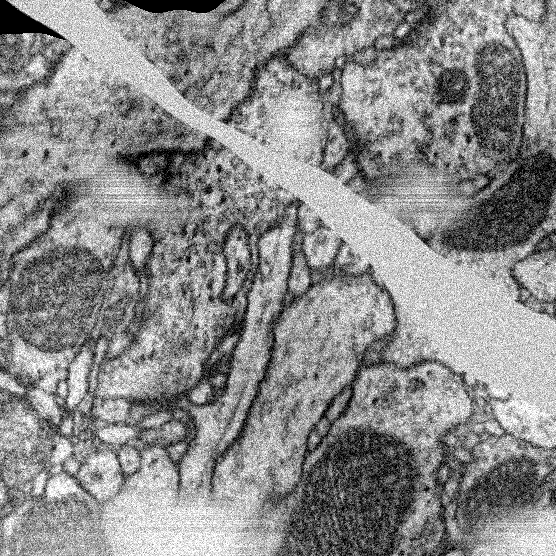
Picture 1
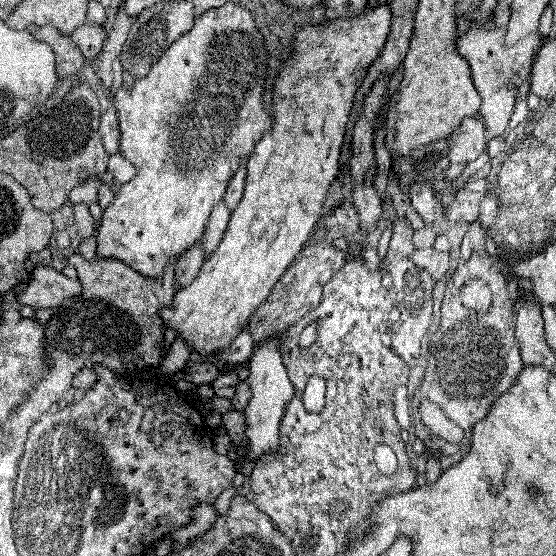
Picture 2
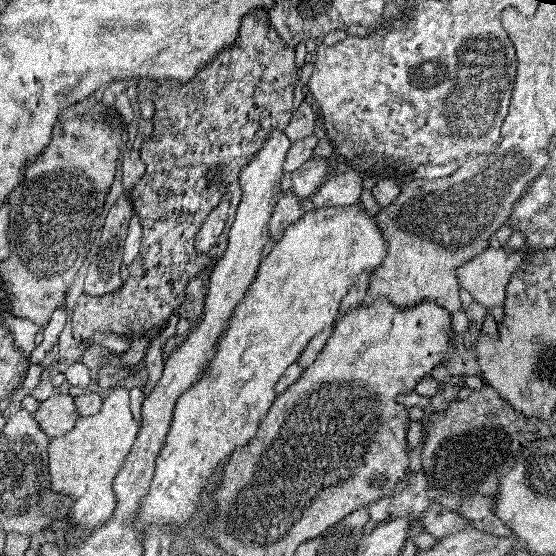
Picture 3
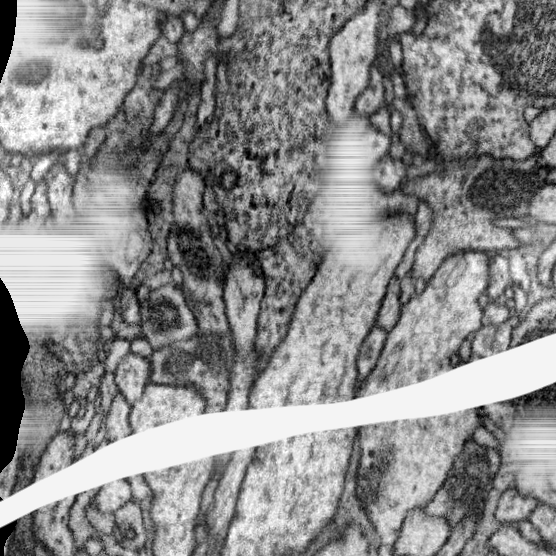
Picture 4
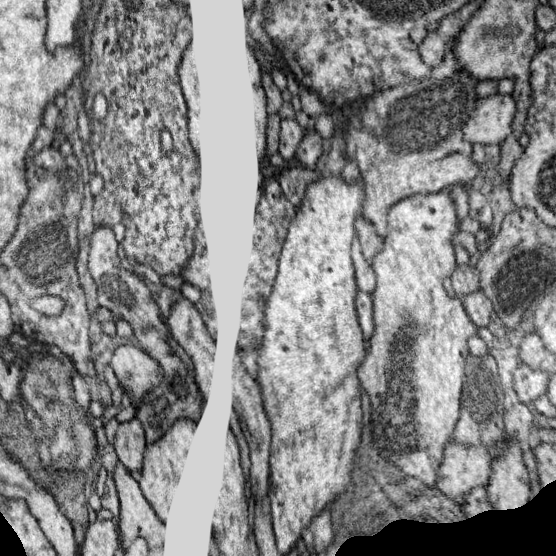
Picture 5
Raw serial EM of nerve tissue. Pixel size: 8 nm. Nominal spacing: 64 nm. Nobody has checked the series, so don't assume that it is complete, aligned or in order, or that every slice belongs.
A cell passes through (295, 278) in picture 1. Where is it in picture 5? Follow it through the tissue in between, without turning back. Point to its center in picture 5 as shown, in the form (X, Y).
(293, 185)

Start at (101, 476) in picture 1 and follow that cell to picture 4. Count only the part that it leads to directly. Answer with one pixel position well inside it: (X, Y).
(132, 376)

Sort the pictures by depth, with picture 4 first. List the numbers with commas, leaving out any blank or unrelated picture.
4, 5, 2, 3, 1

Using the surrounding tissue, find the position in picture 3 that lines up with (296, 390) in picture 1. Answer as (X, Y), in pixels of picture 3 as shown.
(270, 332)

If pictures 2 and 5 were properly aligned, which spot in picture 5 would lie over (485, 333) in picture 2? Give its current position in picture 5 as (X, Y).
(35, 287)

